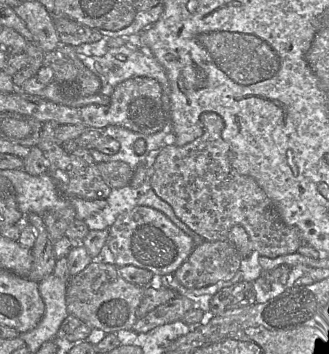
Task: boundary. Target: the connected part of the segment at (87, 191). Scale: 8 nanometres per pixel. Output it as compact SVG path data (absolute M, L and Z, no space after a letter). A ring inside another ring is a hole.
M45 122L42 124L38 146L48 161L48 174L53 179L58 193L64 199L106 200L112 188L102 179L96 163L89 165L74 155L65 152L55 139L57 126L58 124L55 122Z

